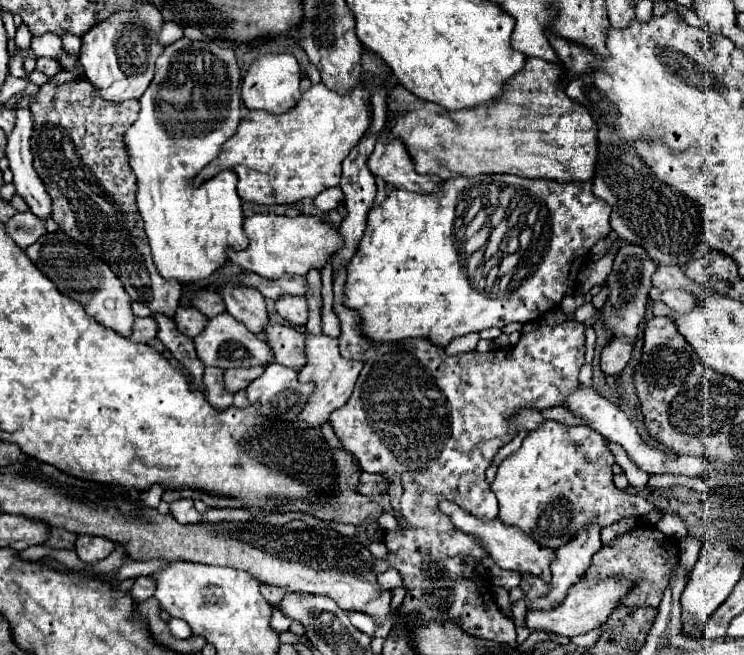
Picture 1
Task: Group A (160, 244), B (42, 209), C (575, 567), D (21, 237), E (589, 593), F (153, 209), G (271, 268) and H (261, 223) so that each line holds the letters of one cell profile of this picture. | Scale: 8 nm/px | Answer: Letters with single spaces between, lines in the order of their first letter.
A F
B
C
D
E
G H

